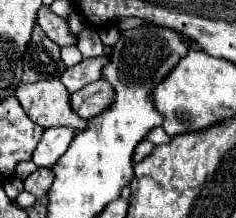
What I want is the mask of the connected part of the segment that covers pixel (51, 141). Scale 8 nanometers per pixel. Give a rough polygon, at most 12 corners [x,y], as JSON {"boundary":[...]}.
{"boundary":[[47,128],[33,152],[37,166],[51,168],[69,148],[75,128]]}

